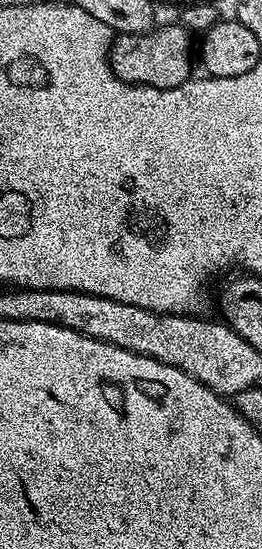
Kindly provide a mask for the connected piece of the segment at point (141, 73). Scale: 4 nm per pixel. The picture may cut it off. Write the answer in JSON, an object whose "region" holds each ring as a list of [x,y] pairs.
{"region":[[[179,24],[164,26],[161,30],[153,28],[146,34],[116,34],[112,40],[112,51],[108,53],[109,67],[116,77],[131,82],[133,86],[153,86],[159,90],[189,81],[193,73],[192,62],[194,66],[193,35]]]}

